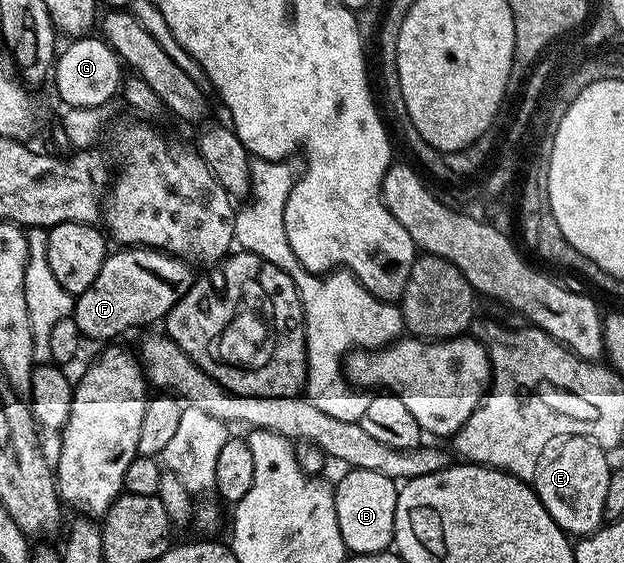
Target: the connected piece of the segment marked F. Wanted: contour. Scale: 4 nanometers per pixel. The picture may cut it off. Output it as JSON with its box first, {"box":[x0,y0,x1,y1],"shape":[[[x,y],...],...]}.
{"box":[71,246,194,340],"shape":[[[126,246],[117,250],[121,251],[106,254],[99,277],[87,285],[83,294],[76,296],[71,318],[86,340],[113,339],[132,327],[160,324],[194,283],[194,268],[175,255],[153,251],[150,247]]]}

